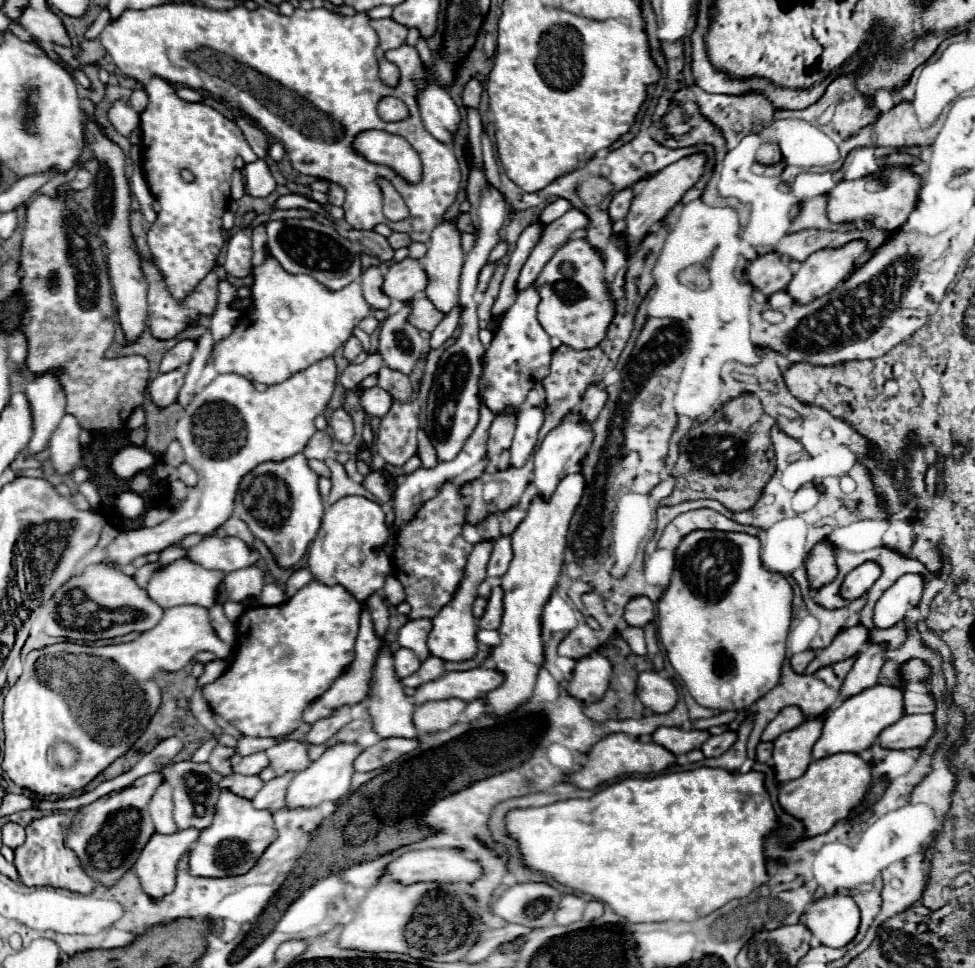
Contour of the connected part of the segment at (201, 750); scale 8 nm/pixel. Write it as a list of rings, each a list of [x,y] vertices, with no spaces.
[[[212,739],[212,741],[208,741],[208,743],[204,743],[204,745],[200,745],[196,751],[194,751],[194,755],[190,757],[192,761],[196,761],[196,763],[204,763],[204,761],[208,761],[208,755],[210,755],[210,751],[214,749],[214,745],[216,745],[218,741],[216,739]]]

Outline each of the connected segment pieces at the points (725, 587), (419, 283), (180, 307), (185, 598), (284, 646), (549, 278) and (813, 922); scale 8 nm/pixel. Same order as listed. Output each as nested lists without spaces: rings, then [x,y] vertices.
[[[694,531],[682,539],[682,543],[676,549],[676,565],[674,565],[674,575],[672,575],[670,587],[668,587],[666,595],[658,601],[658,635],[660,635],[660,641],[666,649],[666,653],[668,653],[672,667],[682,677],[688,693],[696,699],[696,703],[700,703],[702,707],[718,709],[718,711],[728,711],[728,709],[742,711],[742,709],[750,707],[756,699],[766,695],[772,687],[776,687],[776,683],[780,681],[780,667],[782,667],[784,653],[786,653],[786,635],[788,635],[790,619],[792,619],[792,587],[788,585],[788,581],[782,575],[772,573],[762,567],[760,541],[756,537],[746,535],[746,533]]]
[[[404,259],[400,263],[390,265],[390,269],[384,277],[382,291],[390,299],[398,299],[398,301],[408,303],[424,291],[426,281],[428,279],[426,279],[420,263],[416,259]]]
[[[140,257],[140,269],[144,271],[144,277],[148,281],[148,329],[152,333],[152,337],[160,339],[160,341],[168,341],[174,339],[180,331],[184,331],[188,325],[198,325],[198,321],[202,317],[212,317],[218,305],[218,283],[220,277],[216,275],[216,271],[210,271],[192,291],[192,295],[188,295],[186,299],[174,299],[170,295],[170,291],[166,289],[164,277],[160,275],[160,269],[156,267],[154,259],[146,259]]]
[[[178,559],[174,565],[164,569],[162,573],[152,575],[146,591],[148,591],[148,597],[154,603],[158,603],[162,609],[176,607],[176,605],[186,605],[186,603],[210,609],[216,603],[216,589],[218,589],[218,585],[222,581],[224,581],[224,573],[222,571],[208,571],[204,567],[198,567],[194,563]]]
[[[318,581],[302,587],[290,601],[274,607],[254,607],[246,609],[236,625],[238,645],[230,669],[204,687],[204,697],[212,705],[214,713],[230,721],[242,735],[252,737],[284,737],[292,733],[302,721],[302,711],[314,699],[318,699],[342,673],[346,665],[352,663],[354,641],[358,635],[360,605],[356,599],[340,585],[328,587]]]
[[[570,239],[558,247],[534,287],[540,295],[538,321],[552,339],[574,349],[590,349],[604,339],[614,317],[614,301],[604,285],[604,261],[588,241]]]
[[[830,895],[810,905],[804,913],[804,925],[822,945],[844,947],[858,933],[860,911],[852,897]]]

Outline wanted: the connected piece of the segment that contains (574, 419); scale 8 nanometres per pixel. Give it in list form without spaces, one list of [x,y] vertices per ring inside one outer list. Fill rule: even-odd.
[[[570,413],[570,417],[566,421],[562,421],[554,431],[550,431],[546,435],[546,439],[536,447],[536,451],[532,455],[532,461],[534,461],[532,485],[536,487],[536,495],[546,501],[556,491],[560,479],[564,479],[570,473],[576,473],[580,469],[580,461],[584,459],[584,455],[588,453],[588,449],[592,445],[594,433],[590,431],[590,427],[580,427],[578,421],[580,421],[580,415]]]

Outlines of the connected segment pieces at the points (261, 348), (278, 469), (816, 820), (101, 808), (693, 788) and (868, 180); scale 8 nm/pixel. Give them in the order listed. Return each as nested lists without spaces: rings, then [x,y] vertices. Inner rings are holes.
[[[270,253],[262,265],[254,267],[252,277],[254,313],[244,313],[232,335],[214,347],[218,373],[238,373],[248,381],[266,385],[280,383],[308,365],[334,355],[348,341],[352,329],[372,311],[362,297],[360,283],[354,281],[340,291],[328,291],[310,275],[286,273]]]
[[[296,453],[280,463],[262,463],[242,479],[234,515],[244,519],[252,535],[268,547],[278,567],[286,571],[304,557],[320,529],[324,505],[318,493],[318,475],[308,467],[302,453]]]
[[[836,753],[814,761],[800,779],[782,783],[778,789],[778,803],[784,813],[804,823],[804,837],[816,837],[830,831],[838,821],[850,815],[850,811],[864,799],[870,779],[870,763],[860,755]]]
[[[150,773],[136,779],[126,789],[100,797],[98,801],[78,809],[72,827],[68,831],[66,845],[80,857],[84,871],[96,883],[114,885],[136,863],[138,853],[144,849],[144,845],[154,833],[154,823],[148,813],[148,803],[160,783],[162,783],[162,775]]]
[[[708,767],[650,779],[626,777],[590,799],[512,809],[506,813],[506,835],[516,841],[522,865],[528,871],[540,871],[580,895],[608,903],[616,915],[630,923],[694,921],[736,897],[746,897],[754,887],[768,881],[762,848],[778,817],[762,781],[764,775],[756,771],[742,775]]]
[[[886,167],[856,181],[840,181],[828,195],[828,219],[832,223],[874,225],[882,231],[896,231],[912,213],[918,191],[920,181],[906,167]]]

